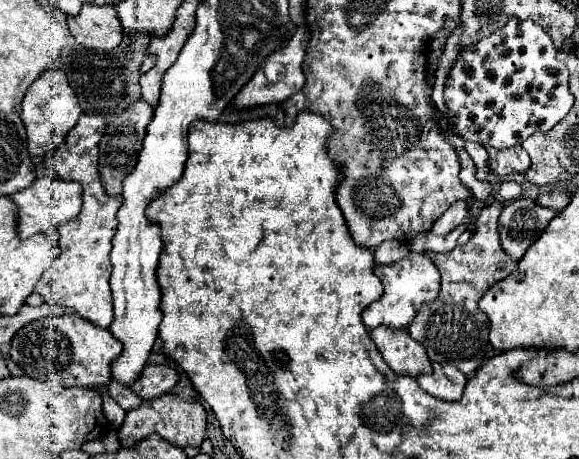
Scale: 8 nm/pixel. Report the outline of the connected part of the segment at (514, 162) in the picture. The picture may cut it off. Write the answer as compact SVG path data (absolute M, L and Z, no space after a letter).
M484 145L488 151L488 167L496 175L510 175L510 173L522 173L528 169L530 159L524 147L518 147L518 153L500 153L498 149L492 149L490 145Z

